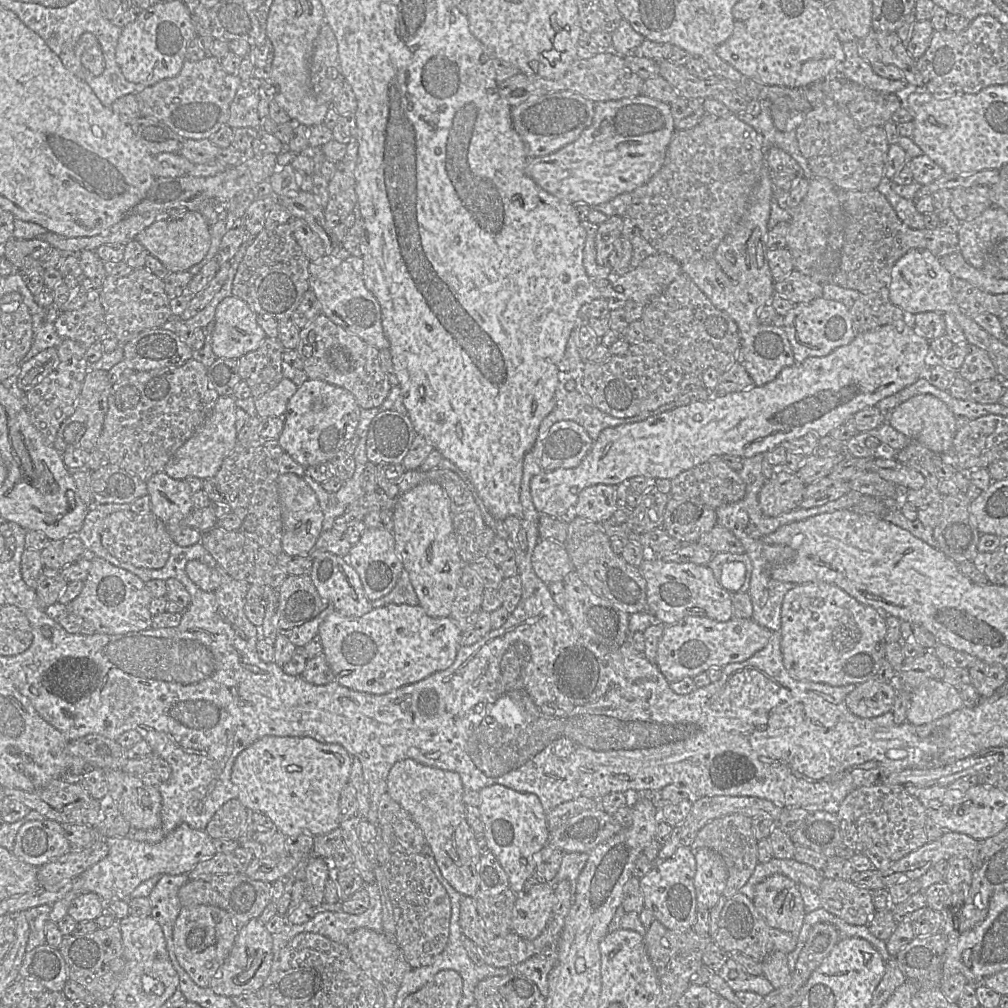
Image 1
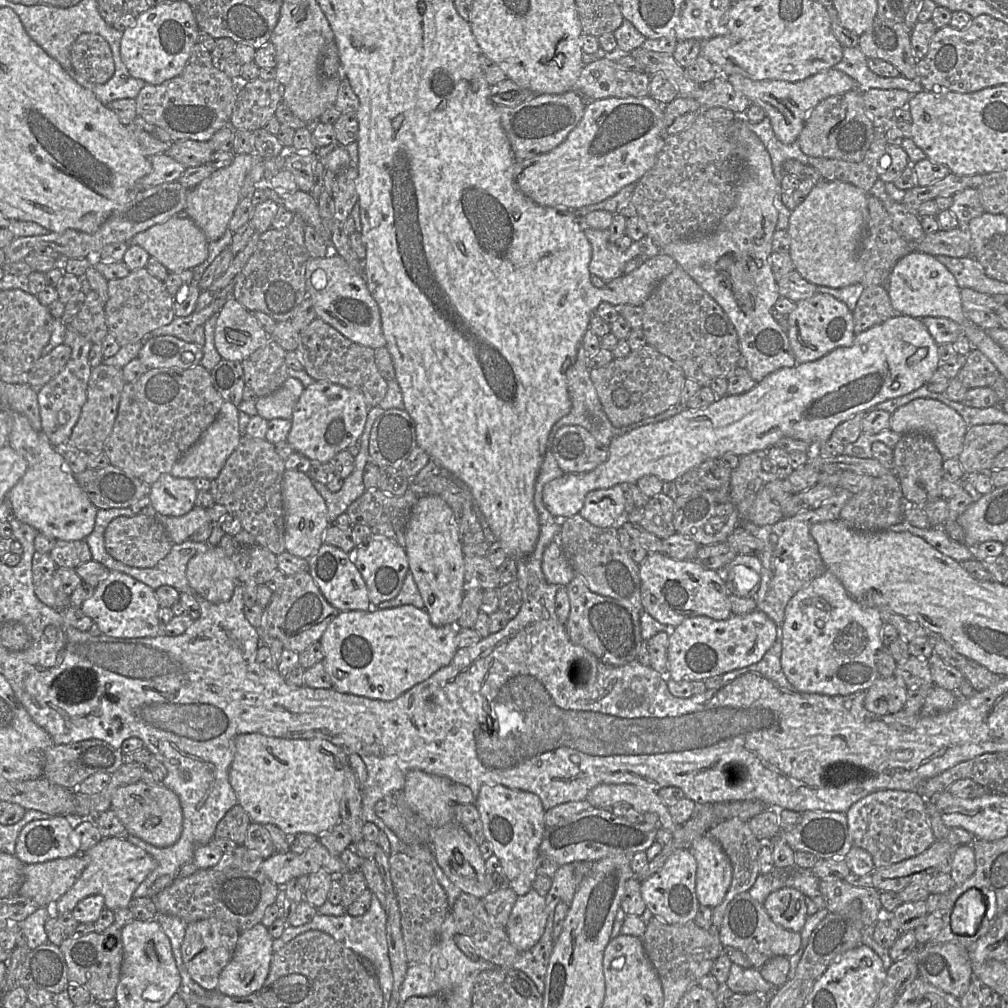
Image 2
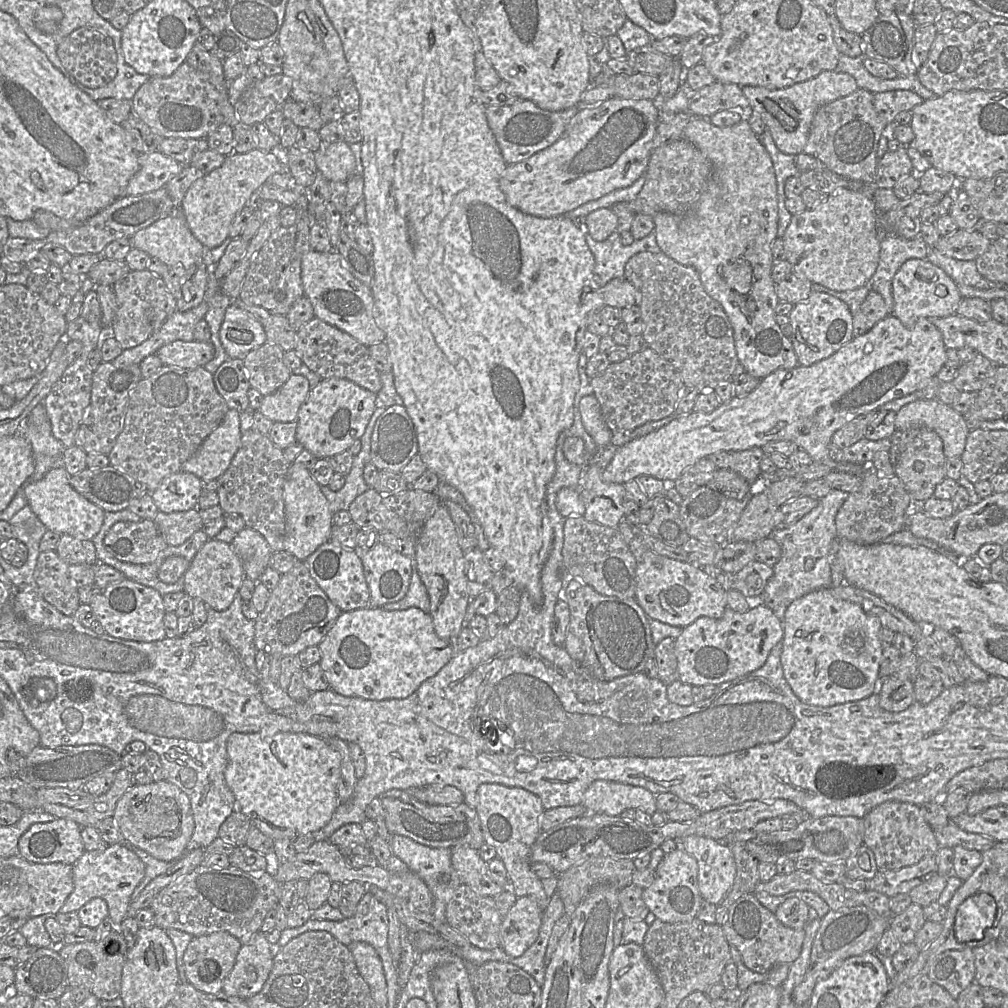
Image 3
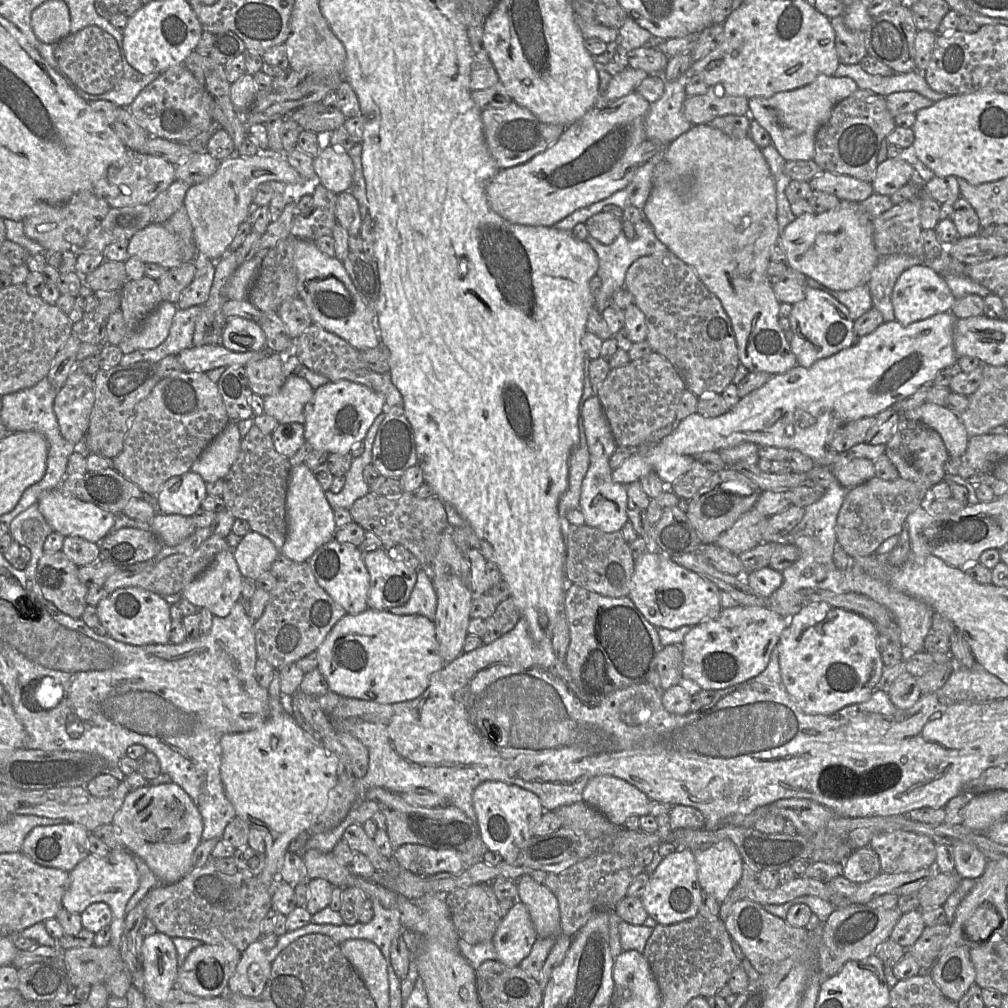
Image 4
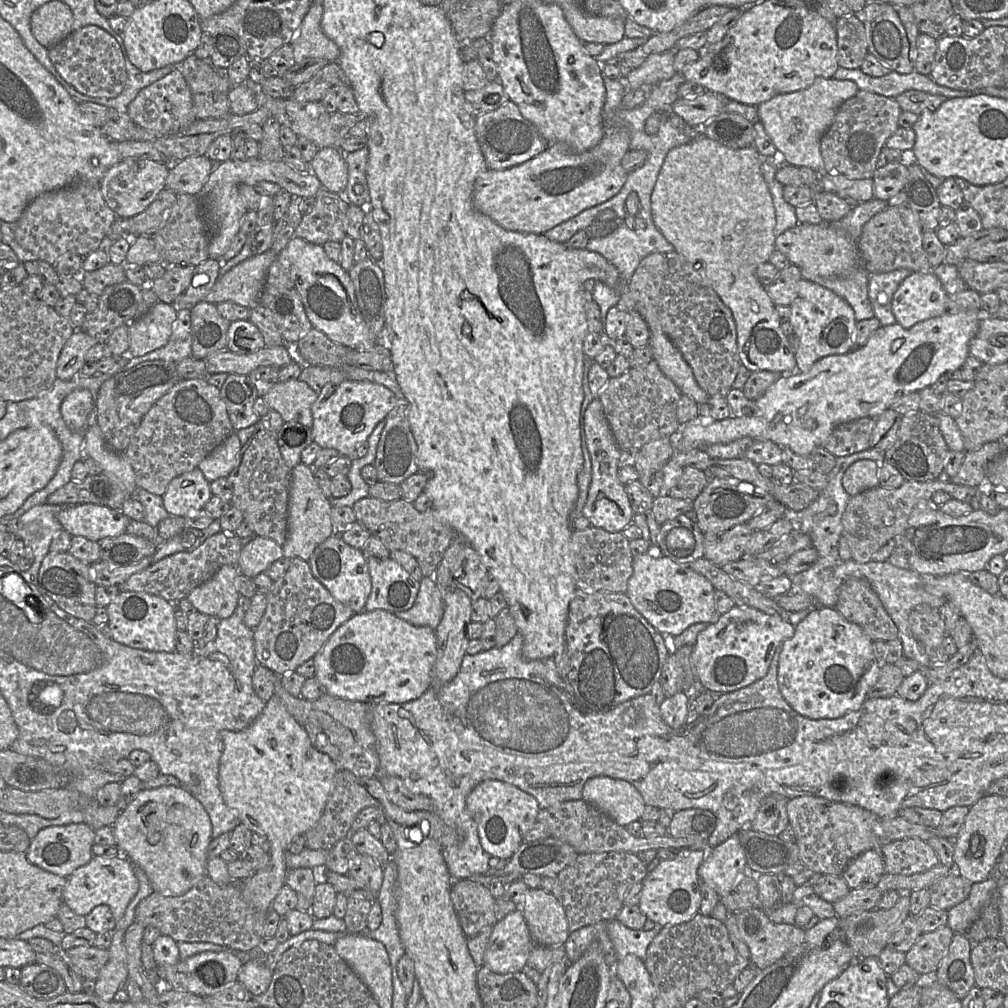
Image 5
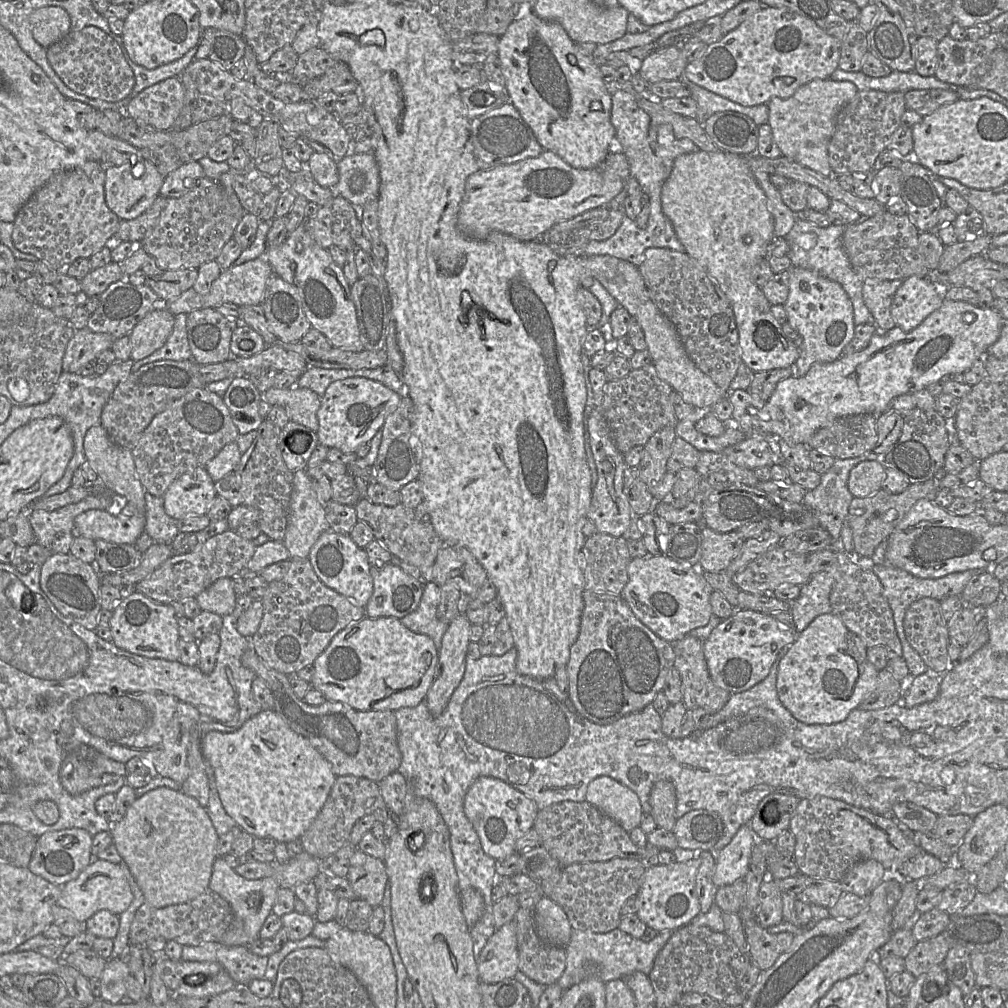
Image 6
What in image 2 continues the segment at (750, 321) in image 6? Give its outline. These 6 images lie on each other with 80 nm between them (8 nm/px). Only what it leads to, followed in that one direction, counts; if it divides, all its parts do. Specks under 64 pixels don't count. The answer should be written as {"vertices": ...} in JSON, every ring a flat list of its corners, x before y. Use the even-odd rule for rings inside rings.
{"vertices":[[745,119,734,120,727,135,734,142,743,166,736,182,733,208,712,233,671,242,661,248,661,253,671,256,723,309,738,335,741,352,738,366,746,368,759,383,769,374,797,364,787,333,771,315,780,297,770,263,772,237,778,220,774,206,777,181,767,149]]}

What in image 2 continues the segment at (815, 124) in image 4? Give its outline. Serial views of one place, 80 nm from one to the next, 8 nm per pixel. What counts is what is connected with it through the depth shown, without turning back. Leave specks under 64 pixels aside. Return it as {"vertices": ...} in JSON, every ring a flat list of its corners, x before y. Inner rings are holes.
{"vertices":[[834,68,794,83,776,80,755,81,740,74,727,75,725,78,736,91,745,95,751,104,763,108,770,119,775,136,784,144,791,144,798,140,808,114,821,101,857,88,856,82,850,76]]}

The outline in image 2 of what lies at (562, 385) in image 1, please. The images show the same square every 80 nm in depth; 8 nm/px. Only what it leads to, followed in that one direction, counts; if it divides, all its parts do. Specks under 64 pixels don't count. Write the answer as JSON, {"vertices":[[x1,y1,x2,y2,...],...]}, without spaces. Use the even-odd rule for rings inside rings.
{"vertices":[[581,340,572,365,566,370,565,380,568,395,571,402,570,412,560,418,551,428,560,428,564,425,578,425,588,430,593,437,604,447,608,447,611,441,637,427,636,423,626,427,617,428,612,425,605,412,603,411,601,402,598,398,596,389,590,379,589,358,586,357,582,347]]}

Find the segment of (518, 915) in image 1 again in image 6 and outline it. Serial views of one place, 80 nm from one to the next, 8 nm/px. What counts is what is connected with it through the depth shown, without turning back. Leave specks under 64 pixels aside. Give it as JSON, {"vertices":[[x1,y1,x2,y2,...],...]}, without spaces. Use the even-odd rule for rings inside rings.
{"vertices":[[514,921,495,930,480,952,477,968,480,983,495,984,514,978,519,955]]}

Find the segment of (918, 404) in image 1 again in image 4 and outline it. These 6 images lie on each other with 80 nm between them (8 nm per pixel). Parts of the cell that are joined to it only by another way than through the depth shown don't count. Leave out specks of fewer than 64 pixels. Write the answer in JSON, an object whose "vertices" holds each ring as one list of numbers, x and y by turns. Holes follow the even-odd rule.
{"vertices":[[925,402,917,408,904,411,902,416,908,420,920,421,936,430,945,444,948,455,961,457,966,451,969,441,969,435,966,428,961,419,947,407]]}

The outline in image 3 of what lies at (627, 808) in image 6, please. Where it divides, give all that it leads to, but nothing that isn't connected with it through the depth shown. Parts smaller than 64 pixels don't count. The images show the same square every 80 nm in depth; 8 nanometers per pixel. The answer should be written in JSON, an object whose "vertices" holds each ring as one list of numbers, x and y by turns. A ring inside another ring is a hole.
{"vertices":[[596,780,587,788,582,805,589,813,600,813,609,816,620,816,626,809,642,810,650,815,657,811,655,794,646,788,606,780]]}

